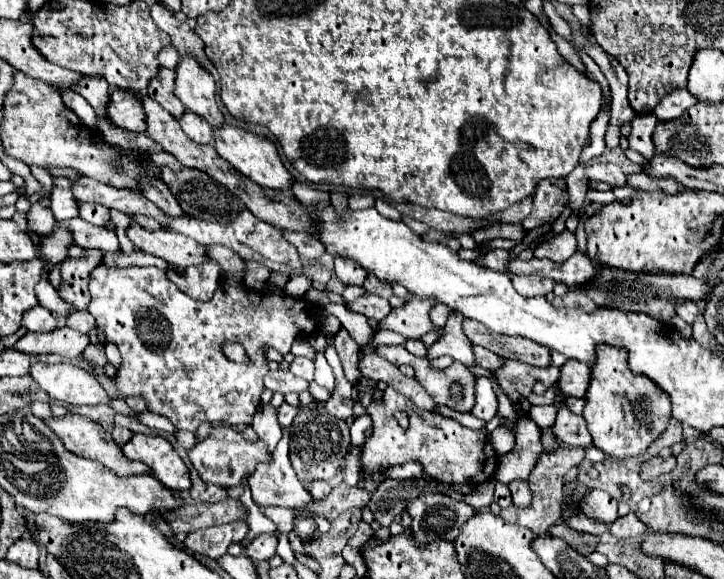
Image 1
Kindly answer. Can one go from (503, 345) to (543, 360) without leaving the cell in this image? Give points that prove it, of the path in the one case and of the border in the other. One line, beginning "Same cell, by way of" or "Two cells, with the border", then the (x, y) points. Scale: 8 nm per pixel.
Same cell, by way of (543, 351)

